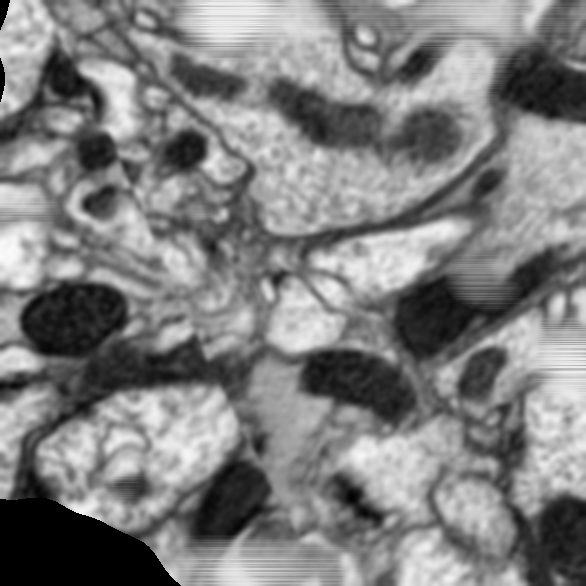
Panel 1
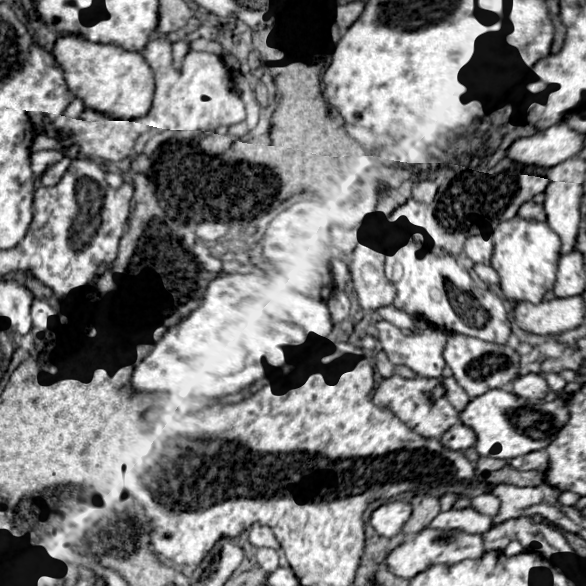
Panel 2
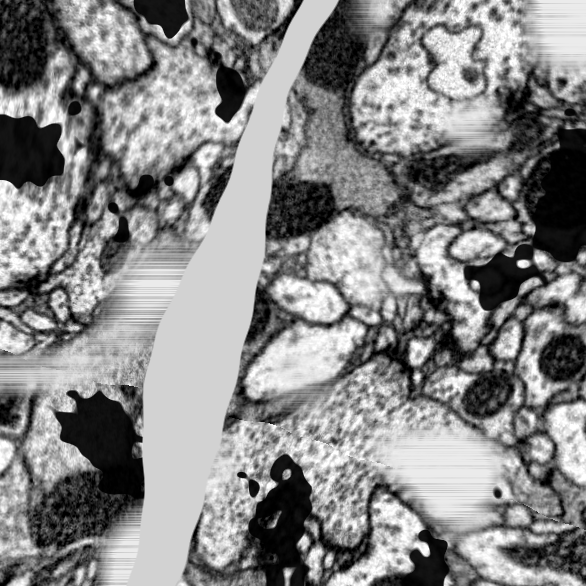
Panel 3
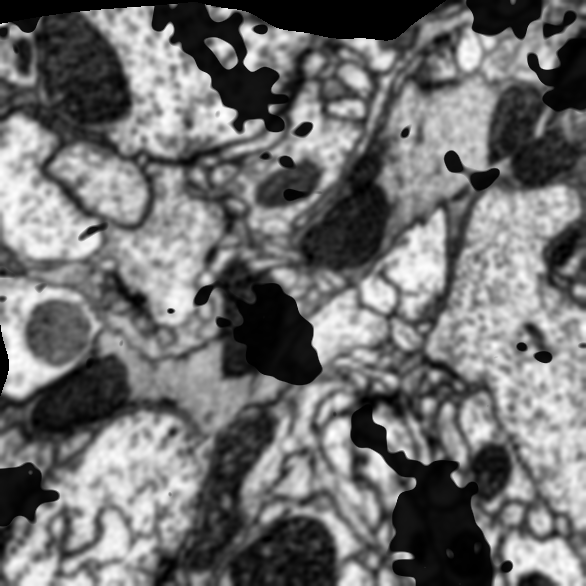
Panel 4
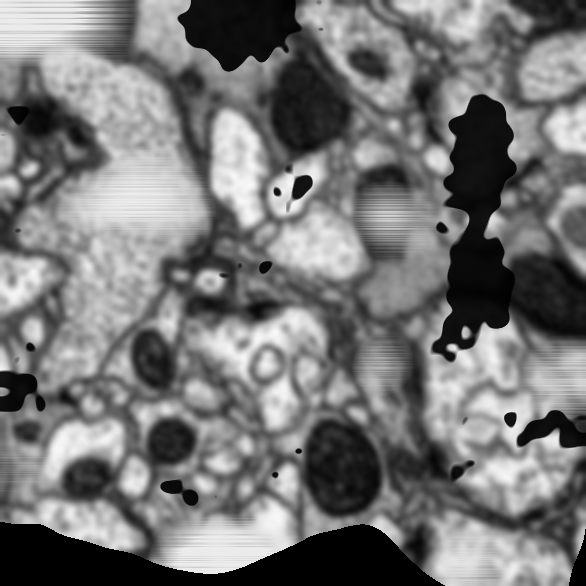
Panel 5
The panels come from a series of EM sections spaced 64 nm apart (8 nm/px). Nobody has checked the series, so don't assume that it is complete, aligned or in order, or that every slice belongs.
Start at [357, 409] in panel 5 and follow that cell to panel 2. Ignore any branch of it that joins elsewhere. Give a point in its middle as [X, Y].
[424, 192]

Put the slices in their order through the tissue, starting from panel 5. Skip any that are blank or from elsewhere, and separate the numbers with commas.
5, 3, 4, 1, 2

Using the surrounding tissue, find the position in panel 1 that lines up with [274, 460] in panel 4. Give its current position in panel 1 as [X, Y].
[177, 330]

